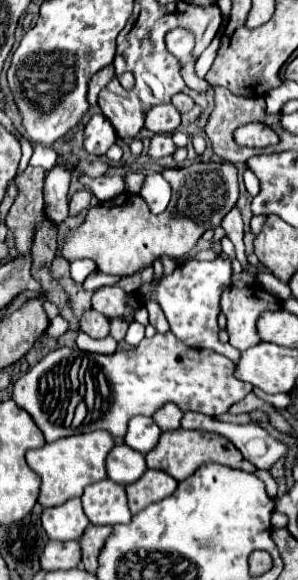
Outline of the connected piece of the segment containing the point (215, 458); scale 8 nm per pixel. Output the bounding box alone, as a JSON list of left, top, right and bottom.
[146,429,256,481]

